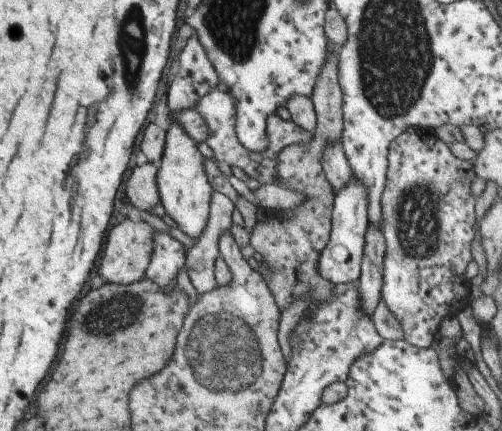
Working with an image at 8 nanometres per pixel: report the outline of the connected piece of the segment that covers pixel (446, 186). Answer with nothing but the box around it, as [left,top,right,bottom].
[380,131,477,349]

